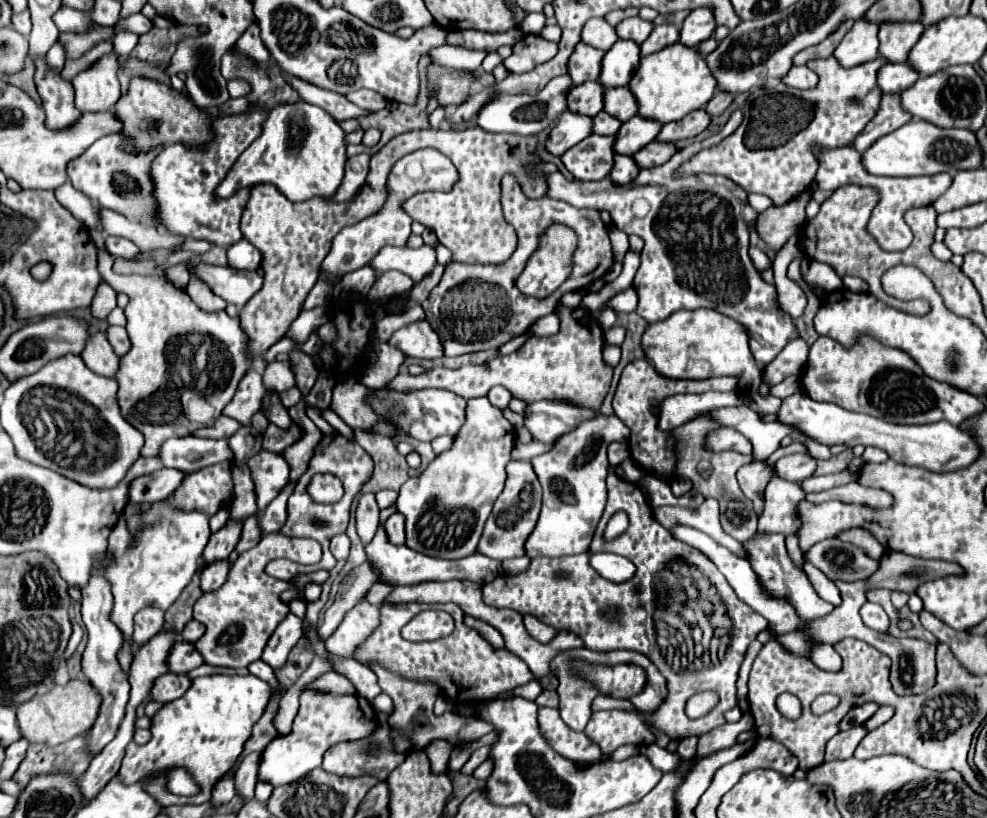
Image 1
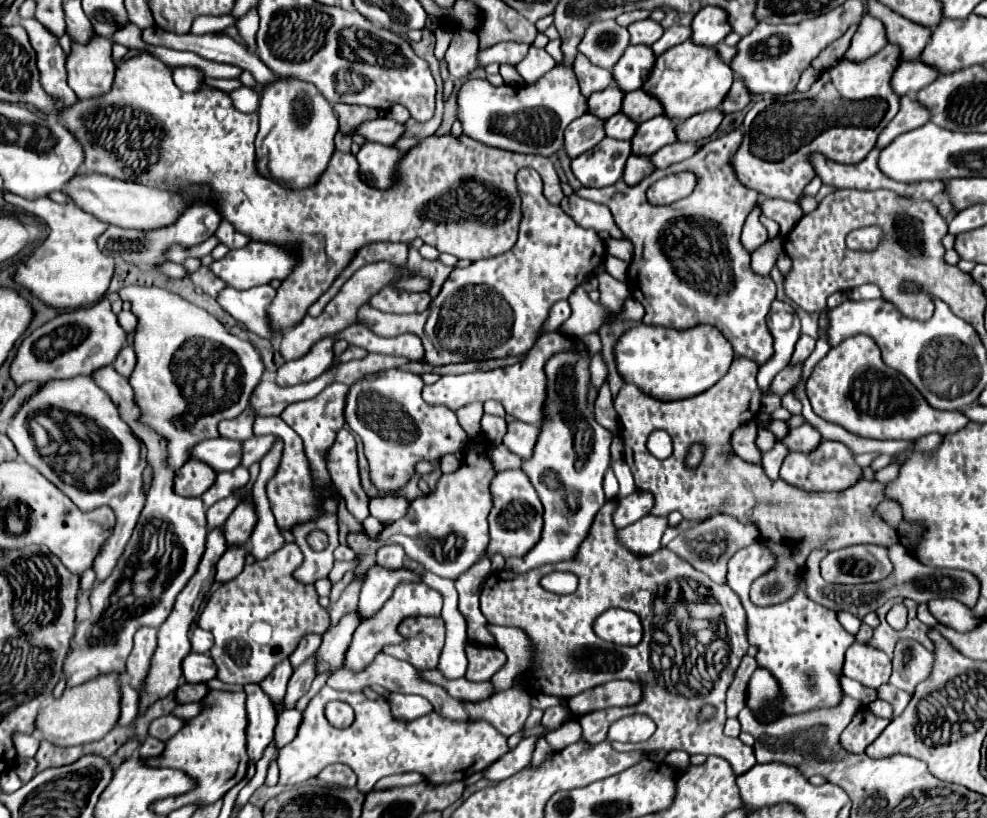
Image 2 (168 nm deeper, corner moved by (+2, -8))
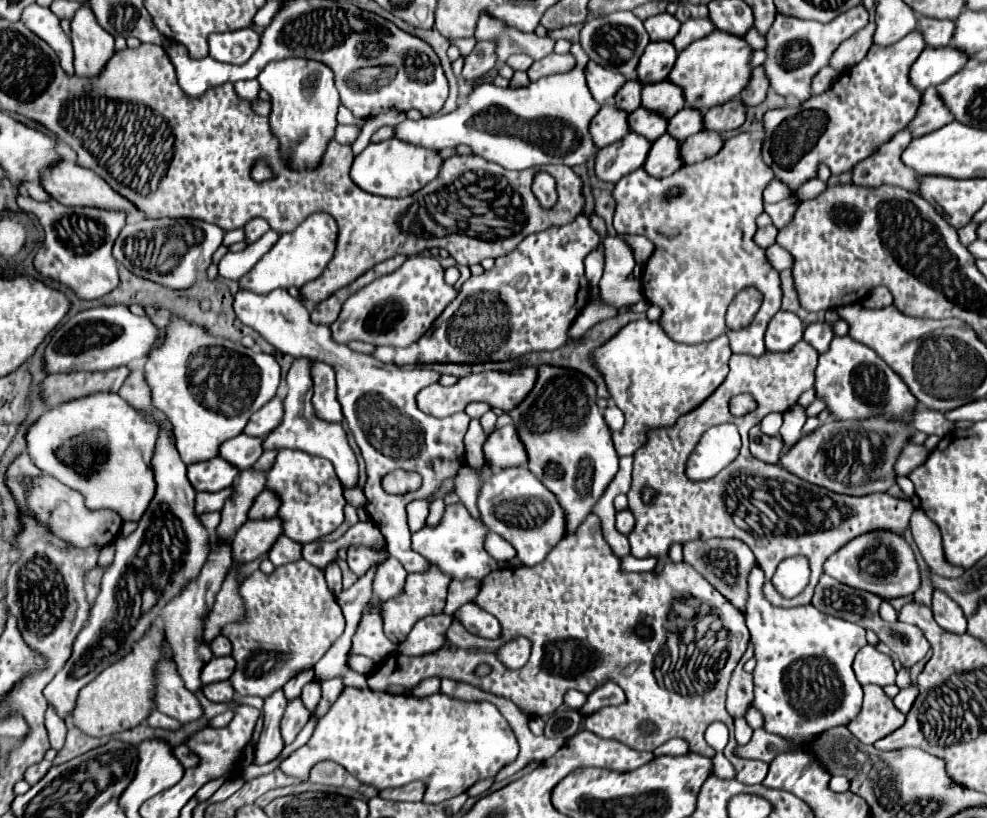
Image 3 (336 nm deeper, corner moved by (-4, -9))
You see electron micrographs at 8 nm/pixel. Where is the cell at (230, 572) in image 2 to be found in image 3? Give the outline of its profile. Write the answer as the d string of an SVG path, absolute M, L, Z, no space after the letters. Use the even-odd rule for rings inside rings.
M278 518L270 520L248 520L242 528L238 528L238 536L232 540L232 558L238 564L248 564L258 556L266 554L274 540L282 534L282 524Z

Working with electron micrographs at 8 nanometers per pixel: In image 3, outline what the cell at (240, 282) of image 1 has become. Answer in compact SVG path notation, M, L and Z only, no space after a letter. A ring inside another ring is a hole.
M282 288L268 294L240 290L234 296L234 312L242 324L262 334L262 338L276 350L294 358L306 356L334 366L340 382L338 400L342 404L344 418L366 460L366 512L384 534L388 542L388 554L398 558L406 572L426 572L430 562L412 550L404 508L416 498L432 496L446 478L454 478L456 470L464 464L464 434L468 430L466 412L448 418L434 418L418 408L416 394L422 388L438 382L440 374L428 368L402 370L396 364L385 365L372 356L358 354L344 344L336 344L330 338L330 328L324 324L314 324L308 316L308 308ZM394 468L418 472L422 476L422 486L410 494L386 494L380 482L382 476Z

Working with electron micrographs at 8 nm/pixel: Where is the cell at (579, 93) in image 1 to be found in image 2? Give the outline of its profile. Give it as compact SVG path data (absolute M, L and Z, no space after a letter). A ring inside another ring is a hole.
M612 85L600 93L594 93L588 99L588 113L596 115L600 119L608 119L620 111L622 99L624 99L624 91L620 91L616 85Z

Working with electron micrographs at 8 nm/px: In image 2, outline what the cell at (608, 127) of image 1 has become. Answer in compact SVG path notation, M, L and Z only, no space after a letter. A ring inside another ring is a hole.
M616 113L610 119L606 119L606 135L612 139L632 139L636 127L638 125L632 123L632 119L628 119L628 115L624 113Z

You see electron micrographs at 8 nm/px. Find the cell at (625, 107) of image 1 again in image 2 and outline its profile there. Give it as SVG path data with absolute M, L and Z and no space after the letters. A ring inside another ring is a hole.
M638 89L624 95L622 113L626 113L636 123L644 123L656 115L662 115L662 107L658 99L652 99L652 95L648 95L644 89Z

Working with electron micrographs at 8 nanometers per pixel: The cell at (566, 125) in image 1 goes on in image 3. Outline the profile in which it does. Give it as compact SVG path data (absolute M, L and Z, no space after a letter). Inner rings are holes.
M604 104L600 108L600 112L592 118L590 122L590 136L596 148L604 148L612 142L618 142L620 138L624 138L630 128L628 128L628 114L624 114L622 110L614 108L614 104Z

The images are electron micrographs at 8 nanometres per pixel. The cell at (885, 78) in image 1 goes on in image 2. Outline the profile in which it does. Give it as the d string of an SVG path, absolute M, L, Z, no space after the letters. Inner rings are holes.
M920 59L900 61L900 65L892 77L892 87L898 95L908 95L910 91L916 93L922 87L930 85L938 75L940 73L932 65L928 65Z

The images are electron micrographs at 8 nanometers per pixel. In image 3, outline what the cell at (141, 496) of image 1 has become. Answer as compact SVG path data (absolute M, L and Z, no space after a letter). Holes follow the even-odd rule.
M212 458L188 466L188 480L198 492L218 492L234 484L236 478L238 470L222 458Z

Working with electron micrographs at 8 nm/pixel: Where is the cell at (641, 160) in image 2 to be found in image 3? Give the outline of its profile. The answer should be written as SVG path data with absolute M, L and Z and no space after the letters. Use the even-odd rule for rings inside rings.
M668 134L660 136L652 144L648 158L642 166L646 170L646 174L650 174L654 178L666 178L666 176L674 174L682 166L682 162L678 160L678 144L680 142Z

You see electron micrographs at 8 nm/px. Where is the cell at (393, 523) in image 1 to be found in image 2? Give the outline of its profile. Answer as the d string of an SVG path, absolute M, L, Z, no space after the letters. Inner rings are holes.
M388 545L388 547L382 547L376 555L376 563L384 569L390 569L390 571L396 571L396 569L402 569L402 563L404 563L404 549L400 549L398 545Z

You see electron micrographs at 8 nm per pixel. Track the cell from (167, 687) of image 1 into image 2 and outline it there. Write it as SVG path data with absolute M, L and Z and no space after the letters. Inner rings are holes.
M184 683L178 687L176 697L180 703L192 703L192 701L202 701L208 695L208 691L210 691L210 687L206 683L198 683L198 685Z

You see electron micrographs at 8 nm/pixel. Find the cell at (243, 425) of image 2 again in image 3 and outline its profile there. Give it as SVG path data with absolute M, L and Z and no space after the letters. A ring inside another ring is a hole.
M282 382L278 394L266 406L262 406L258 412L254 412L254 416L250 416L250 422L246 424L244 434L264 438L272 428L276 428L282 420L282 400L284 400L284 396L286 396L286 386Z

